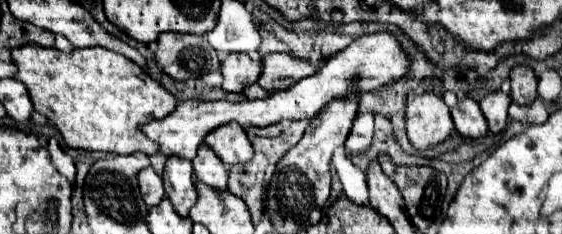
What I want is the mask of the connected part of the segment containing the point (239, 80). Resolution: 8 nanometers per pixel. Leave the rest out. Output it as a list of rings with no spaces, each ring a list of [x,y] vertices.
[[[229,54],[221,62],[223,90],[243,92],[247,86],[259,80],[261,70],[263,70],[261,60],[253,60],[247,54]]]

